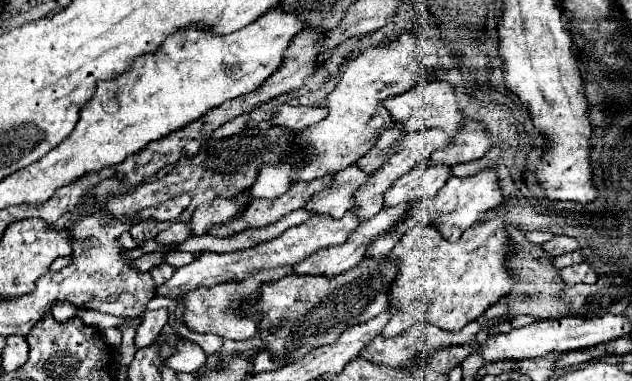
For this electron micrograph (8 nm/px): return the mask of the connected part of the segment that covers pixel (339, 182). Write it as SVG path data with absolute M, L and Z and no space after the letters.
M355 164L337 172L333 176L333 184L323 192L313 194L313 198L303 206L311 214L329 214L341 218L353 206L353 192L367 180L369 176L361 172Z

